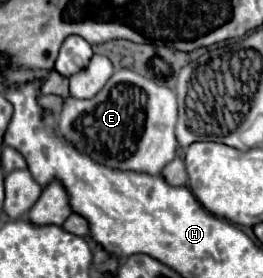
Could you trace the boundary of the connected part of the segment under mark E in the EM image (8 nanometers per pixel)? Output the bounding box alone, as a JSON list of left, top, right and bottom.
[58,69,176,175]

